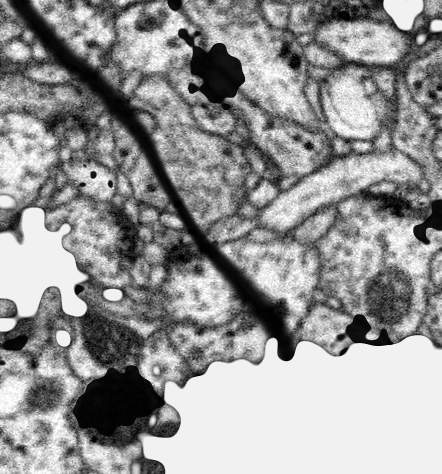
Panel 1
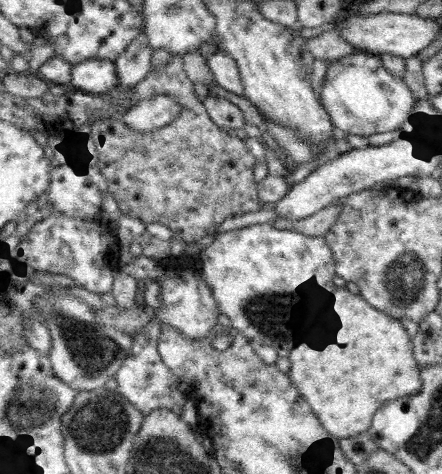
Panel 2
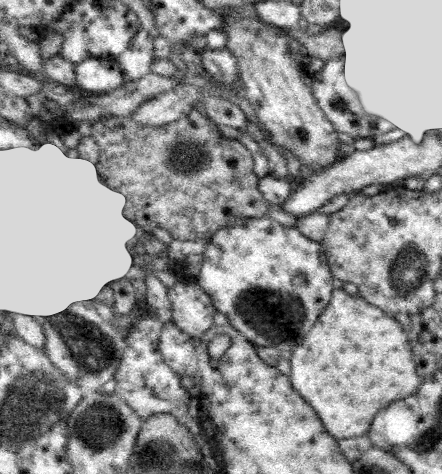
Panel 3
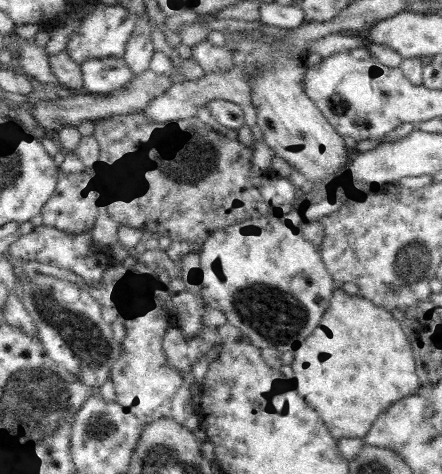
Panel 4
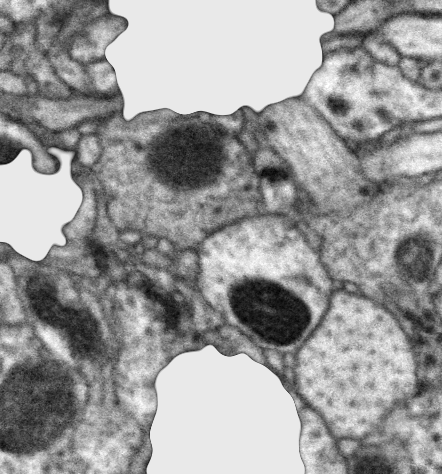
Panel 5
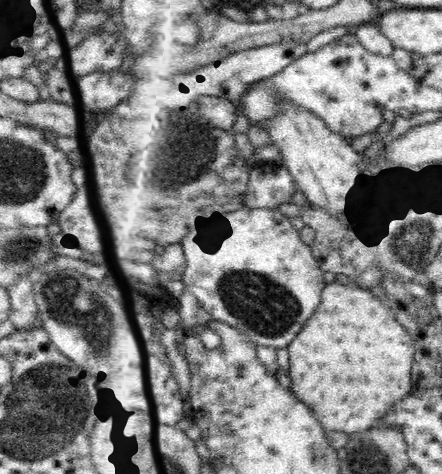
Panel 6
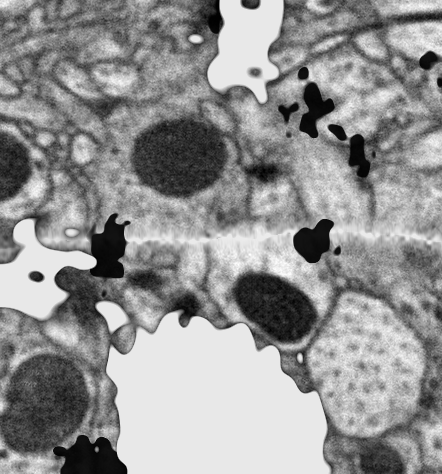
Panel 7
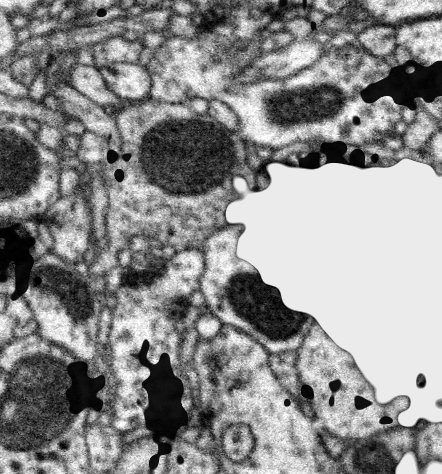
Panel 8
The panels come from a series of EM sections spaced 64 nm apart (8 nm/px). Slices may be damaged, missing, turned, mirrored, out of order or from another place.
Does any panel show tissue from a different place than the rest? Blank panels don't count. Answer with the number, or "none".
none

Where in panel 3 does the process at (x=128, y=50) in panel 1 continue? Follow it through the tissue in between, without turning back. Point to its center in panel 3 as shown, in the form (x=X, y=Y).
(x=180, y=15)

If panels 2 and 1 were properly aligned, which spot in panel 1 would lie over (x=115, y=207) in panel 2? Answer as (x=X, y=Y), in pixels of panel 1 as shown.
(x=130, y=197)

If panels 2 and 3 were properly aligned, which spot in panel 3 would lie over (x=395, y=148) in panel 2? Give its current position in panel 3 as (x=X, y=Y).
(x=395, y=148)

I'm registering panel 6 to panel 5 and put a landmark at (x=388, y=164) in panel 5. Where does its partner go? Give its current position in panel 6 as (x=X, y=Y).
(x=383, y=156)

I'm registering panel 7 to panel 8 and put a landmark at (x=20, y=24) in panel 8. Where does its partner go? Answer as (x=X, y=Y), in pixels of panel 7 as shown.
(x=12, y=25)

